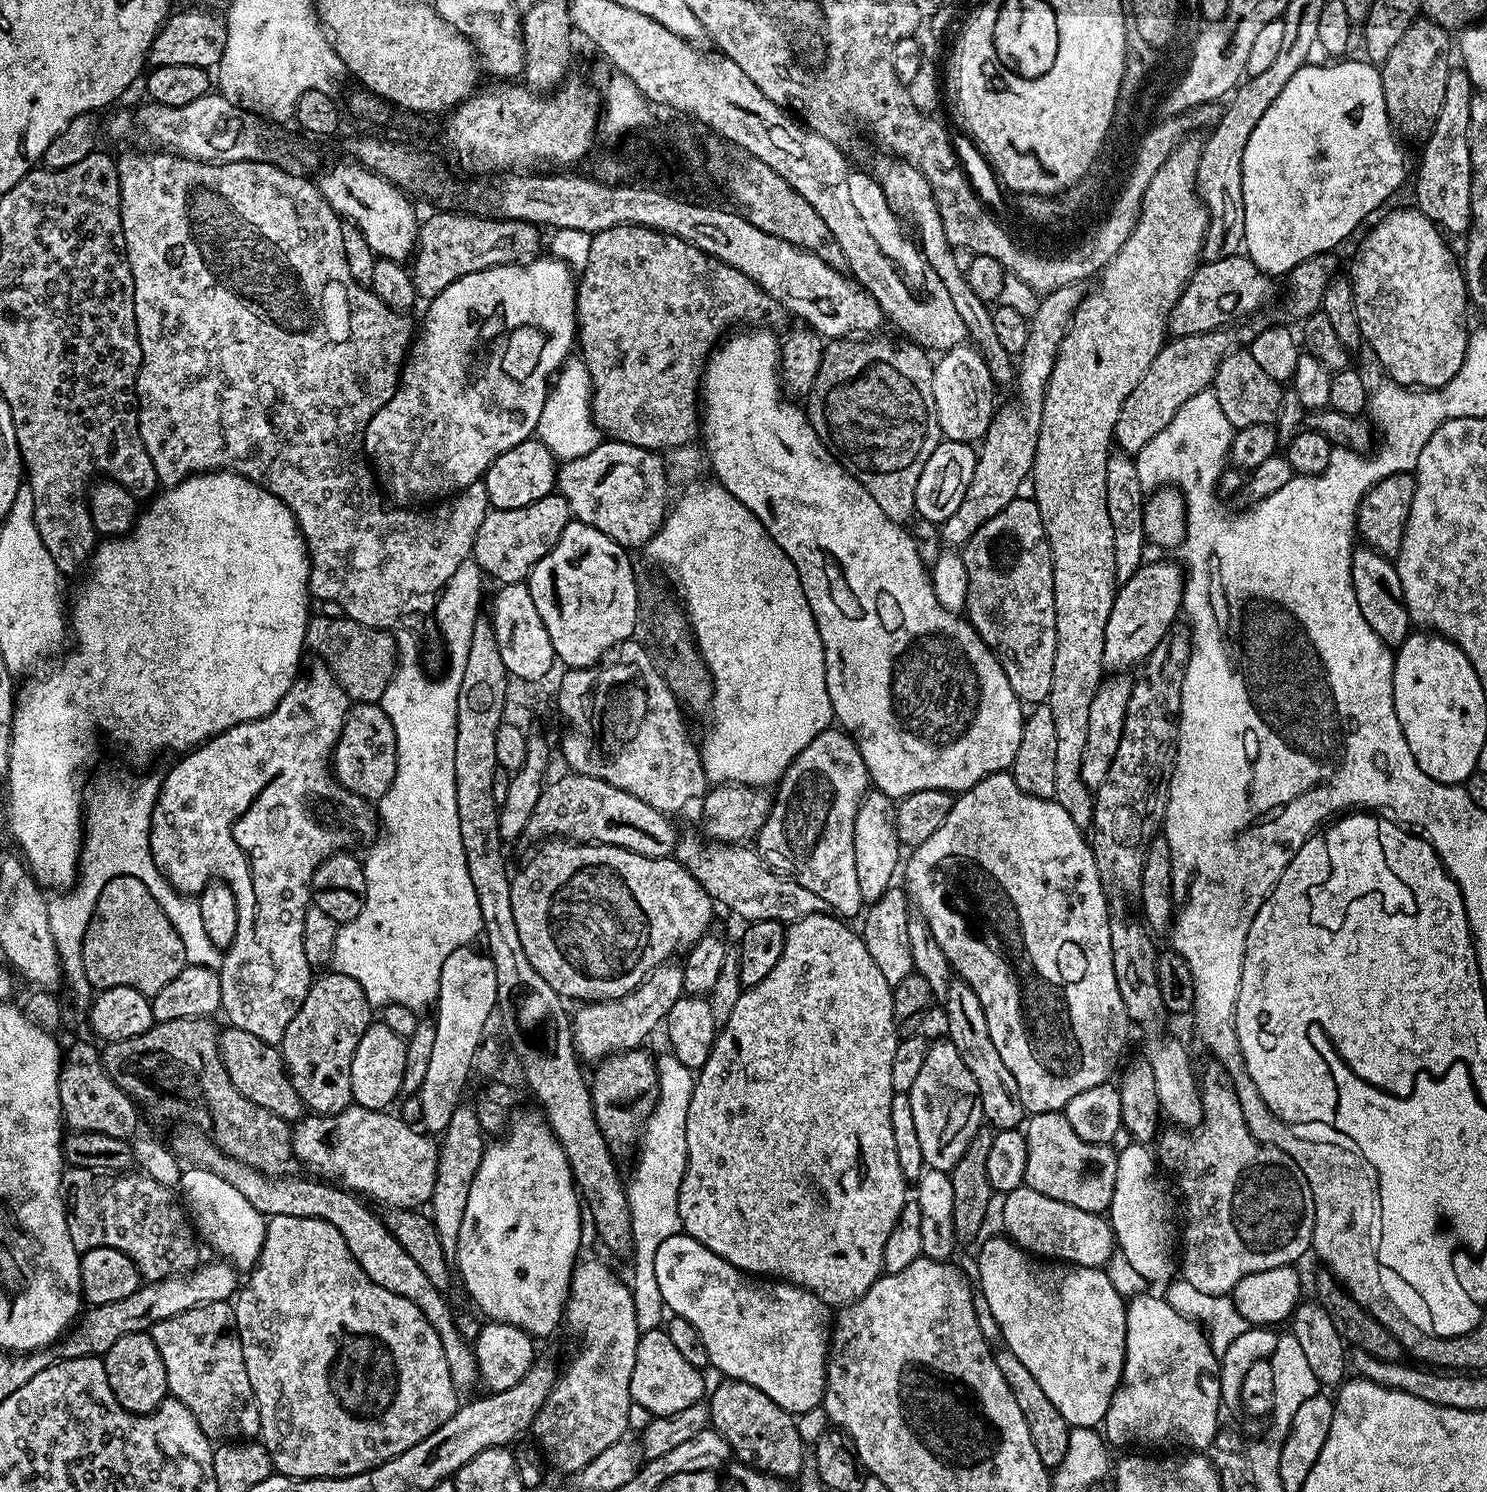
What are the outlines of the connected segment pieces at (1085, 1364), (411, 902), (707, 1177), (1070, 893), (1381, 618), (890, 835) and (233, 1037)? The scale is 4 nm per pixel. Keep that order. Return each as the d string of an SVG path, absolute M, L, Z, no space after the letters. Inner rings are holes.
M993 1234L987 1237L983 1243L984 1245L980 1248L980 1257L976 1260L976 1272L980 1275L978 1289L986 1296L991 1313L994 1314L995 1321L1001 1327L1001 1341L1016 1355L1018 1362L1022 1362L1022 1366L1026 1366L1026 1370L1030 1370L1030 1374L1034 1374L1034 1378L1038 1382L1038 1386L1042 1386L1046 1398L1050 1398L1050 1402L1054 1402L1054 1406L1058 1406L1058 1414L1062 1414L1062 1418L1066 1418L1066 1422L1072 1428L1096 1428L1103 1425L1106 1410L1110 1410L1110 1402L1114 1398L1116 1388L1120 1385L1120 1379L1124 1373L1126 1314L1128 1313L1125 1297L1120 1296L1118 1290L1114 1290L1104 1268L1087 1268L1063 1262L1045 1262L1013 1244L1004 1234Z
M469 558L458 566L458 570L454 570L439 593L440 601L436 604L434 619L451 644L452 670L447 679L429 683L421 676L411 637L405 636L401 630L395 633L398 663L382 701L383 710L390 718L396 735L394 782L390 782L390 790L386 790L378 802L378 820L385 832L384 837L382 832L375 841L377 844L369 850L368 857L363 857L366 902L358 918L337 927L331 963L335 971L346 974L346 978L354 978L354 982L364 988L366 998L376 1010L383 1009L386 1004L406 1006L417 1014L423 1013L423 1008L431 1009L436 1003L442 962L446 962L454 950L469 947L484 927L478 894L474 894L474 882L470 882L470 870L466 870L466 854L462 850L454 772L458 690L461 689L475 622L482 616L480 599L484 596L484 583L486 577L478 562Z
M819 912L787 925L785 948L777 965L752 988L744 988L738 1006L730 1018L717 1031L710 1050L710 1058L695 1073L694 1094L690 1094L690 1110L686 1114L686 1174L678 1190L678 1214L683 1235L694 1238L714 1250L718 1258L726 1258L746 1274L760 1278L779 1278L813 1292L829 1306L847 1306L854 1303L884 1272L886 1238L905 1204L910 1200L910 1184L898 1166L898 1149L894 1147L894 1126L890 1122L890 1102L893 1098L890 1066L894 1063L894 1050L898 1033L894 1026L892 1005L893 985L882 978L870 950L866 950L863 935L847 928L839 915Z
M1011 771L996 772L968 791L959 793L953 799L950 814L946 814L946 822L942 822L942 826L938 826L938 830L934 830L934 834L922 842L922 846L911 849L909 856L912 857L909 860L907 857L902 864L902 887L915 911L924 919L926 926L930 926L930 934L938 938L953 969L962 974L963 979L978 994L978 1002L982 1002L986 1026L990 1026L994 1046L1002 1062L1006 1062L1010 1074L1014 1074L1014 1082L1018 1082L1018 1094L1022 1094L1025 1113L1059 1112L1064 1109L1066 1102L1070 1102L1070 1098L1074 1098L1074 1094L1082 1094L1082 1090L1090 1090L1090 1086L1109 1083L1113 1079L1112 1071L1128 1044L1130 1021L1122 1002L1122 994L1118 994L1118 982L1114 978L1114 958L1110 950L1108 925L1109 897L1100 880L1089 837L1076 825L1074 818L1070 818L1070 814L1066 814L1066 810L1062 810L1055 799L1043 800L1023 792L1018 782L1014 782ZM971 955L974 959L981 960L980 968L972 964Z
M1356 546L1352 549L1350 578L1354 586L1354 598L1358 598L1358 610L1362 610L1366 626L1370 626L1370 630L1374 630L1374 634L1378 634L1378 638L1389 648L1399 648L1410 634L1410 621L1395 563L1374 548Z
M869 790L865 792L862 802L858 806L858 814L854 818L854 867L858 873L858 890L865 902L882 898L886 890L893 887L898 869L902 864L902 845L896 833L896 807L895 801L881 792Z
M228 1026L225 1029L220 1032L220 1057L238 1094L242 1094L242 1098L250 1098L250 1102L278 1114L286 1121L303 1120L306 1109L290 1082L279 1047L262 1042L262 1038L254 1038L254 1034L246 1034L246 1030L241 1028Z

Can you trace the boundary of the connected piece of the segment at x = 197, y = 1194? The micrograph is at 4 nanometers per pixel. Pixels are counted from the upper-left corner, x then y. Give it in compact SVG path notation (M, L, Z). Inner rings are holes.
M185 1167L180 1173L178 1192L197 1237L220 1255L217 1257L240 1270L255 1268L266 1227L266 1218L261 1212L246 1202L246 1198L242 1198L242 1194L238 1194L238 1190L234 1190L226 1178L218 1178L218 1174L210 1174L210 1170Z

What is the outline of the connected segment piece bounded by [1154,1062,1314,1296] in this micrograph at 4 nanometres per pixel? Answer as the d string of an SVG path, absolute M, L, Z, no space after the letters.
M1208 1062L1198 1076L1199 1093L1201 1096L1202 1110L1204 1117L1201 1124L1191 1130L1181 1130L1176 1126L1168 1126L1159 1133L1158 1139L1154 1144L1154 1155L1158 1161L1159 1167L1165 1173L1172 1172L1174 1179L1180 1183L1180 1192L1184 1195L1184 1224L1182 1220L1182 1255L1178 1260L1178 1268L1182 1273L1182 1279L1190 1282L1197 1290L1214 1296L1227 1296L1232 1294L1235 1287L1246 1278L1247 1275L1258 1274L1259 1271L1268 1271L1274 1267L1286 1267L1295 1265L1299 1256L1304 1251L1312 1248L1312 1235L1314 1234L1314 1198L1310 1190L1310 1182L1306 1182L1306 1174L1302 1174L1302 1170L1298 1170L1298 1162L1294 1162L1294 1158L1290 1158L1290 1154L1286 1154L1282 1150L1278 1150L1273 1144L1263 1144L1258 1142L1258 1138L1254 1138L1254 1134L1250 1134L1250 1126L1246 1126L1246 1118L1242 1118L1242 1106L1238 1103L1234 1094L1234 1084L1230 1082L1228 1072L1223 1064Z

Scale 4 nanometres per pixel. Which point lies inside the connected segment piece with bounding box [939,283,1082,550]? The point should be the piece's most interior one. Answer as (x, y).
(1004, 462)

